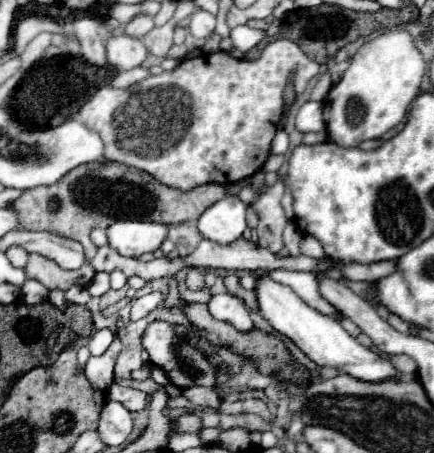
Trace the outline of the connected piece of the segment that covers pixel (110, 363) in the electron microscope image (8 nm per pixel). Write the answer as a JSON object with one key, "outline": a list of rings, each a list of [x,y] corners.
{"outline":[[[116,339],[104,355],[88,359],[88,363],[86,363],[86,379],[90,381],[90,385],[92,385],[94,391],[106,391],[112,385],[112,381],[114,381],[112,369],[114,369],[116,355],[118,355],[120,347],[122,345]]]}

